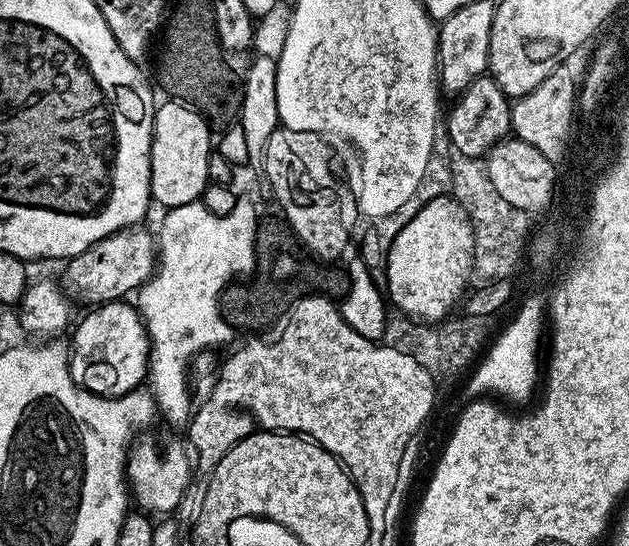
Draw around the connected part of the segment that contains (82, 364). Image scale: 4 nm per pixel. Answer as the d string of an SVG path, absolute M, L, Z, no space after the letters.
M129 300L107 301L106 304L100 305L89 310L90 314L79 323L74 329L74 345L72 341L72 352L70 355L70 374L75 385L80 385L90 393L95 393L101 397L123 397L126 393L131 393L133 389L139 388L147 380L148 370L150 367L150 337L146 333L146 324L142 321L142 314L138 312L133 304L129 305Z

